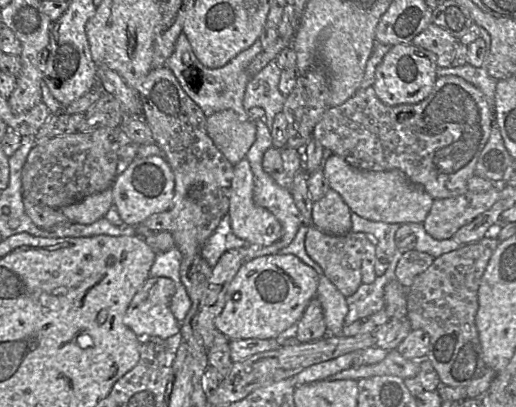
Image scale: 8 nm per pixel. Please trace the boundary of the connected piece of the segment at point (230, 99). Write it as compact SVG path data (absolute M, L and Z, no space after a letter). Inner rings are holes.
M181 33L176 41L175 50L164 67L173 72L182 89L201 108L207 118L216 112L231 109L241 119L248 119L249 111L245 111L243 107L245 89L251 80L251 77L247 74L247 67L262 51L263 47L257 41L249 48L240 52L223 67L210 69L197 59L187 37Z

